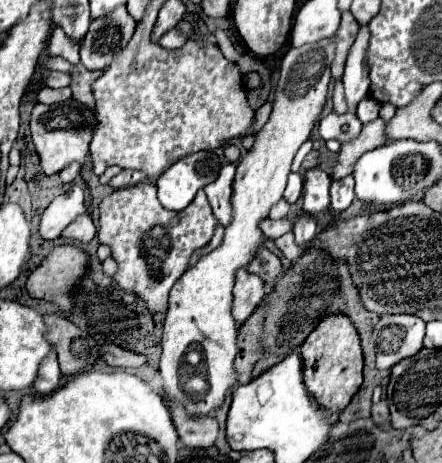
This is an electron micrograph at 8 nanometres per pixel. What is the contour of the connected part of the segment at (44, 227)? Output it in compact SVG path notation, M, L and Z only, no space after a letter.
M74 184L64 194L56 196L44 210L38 224L38 236L42 240L58 238L60 232L80 214L88 214L88 208L84 200L84 188Z

